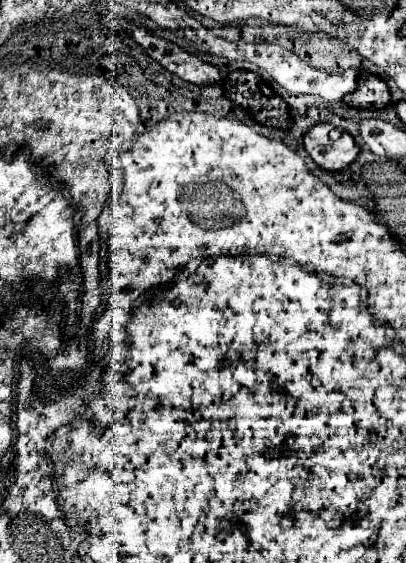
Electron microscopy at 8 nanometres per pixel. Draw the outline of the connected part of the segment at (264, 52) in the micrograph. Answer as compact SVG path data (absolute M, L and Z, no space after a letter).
M262 43L262 45L256 45L256 59L260 61L252 61L254 65L268 71L272 75L274 81L278 81L288 93L310 93L310 95L320 95L324 97L328 103L332 105L340 105L342 103L342 97L350 91L356 89L356 77L358 77L358 71L354 69L348 69L344 73L336 73L336 75L330 75L326 73L324 69L318 69L318 67L312 67L308 65L304 59L300 59L294 51L288 51L284 49L282 45L274 45L274 43Z

